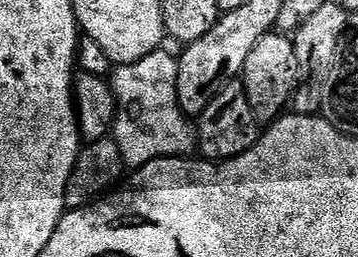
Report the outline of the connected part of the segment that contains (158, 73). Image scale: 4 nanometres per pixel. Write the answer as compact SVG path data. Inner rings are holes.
M160 49L135 64L118 66L112 71L111 85L117 101L112 137L119 144L126 167L140 168L157 158L184 158L197 150L194 123L179 108L177 64L174 55Z

